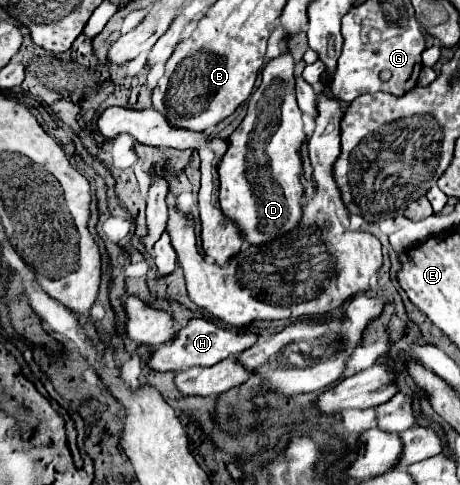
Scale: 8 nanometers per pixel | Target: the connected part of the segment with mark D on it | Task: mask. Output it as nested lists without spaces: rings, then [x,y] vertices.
[[[289,51],[283,55],[271,59],[263,67],[263,81],[255,93],[249,97],[249,107],[243,123],[235,129],[235,133],[229,137],[229,149],[219,163],[219,177],[221,177],[221,189],[219,189],[219,203],[227,217],[231,217],[239,229],[243,231],[243,237],[247,243],[259,245],[269,243],[273,237],[281,237],[293,227],[297,227],[301,219],[301,195],[303,195],[303,183],[299,179],[301,173],[301,145],[305,141],[303,133],[303,119],[301,109],[295,99],[295,77],[293,77],[293,57]]]

